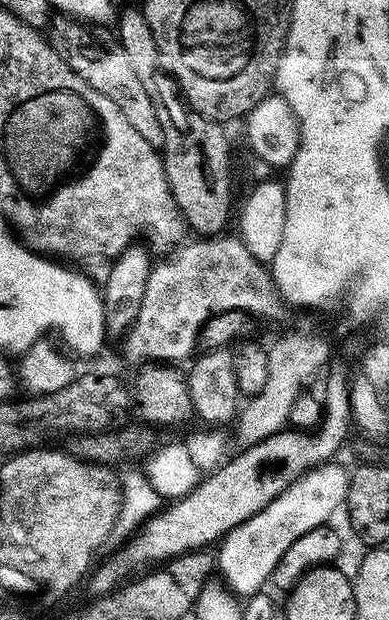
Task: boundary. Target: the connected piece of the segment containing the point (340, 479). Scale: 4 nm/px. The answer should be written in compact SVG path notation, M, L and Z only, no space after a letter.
M328 461L322 467L315 467L305 473L289 489L285 489L261 513L249 517L237 525L229 534L224 535L217 551L217 567L227 580L226 586L236 596L250 597L258 595L268 586L277 561L285 557L285 551L299 537L305 537L309 529L330 524L335 510L347 502L347 490L351 484L348 468L338 467L338 462Z

